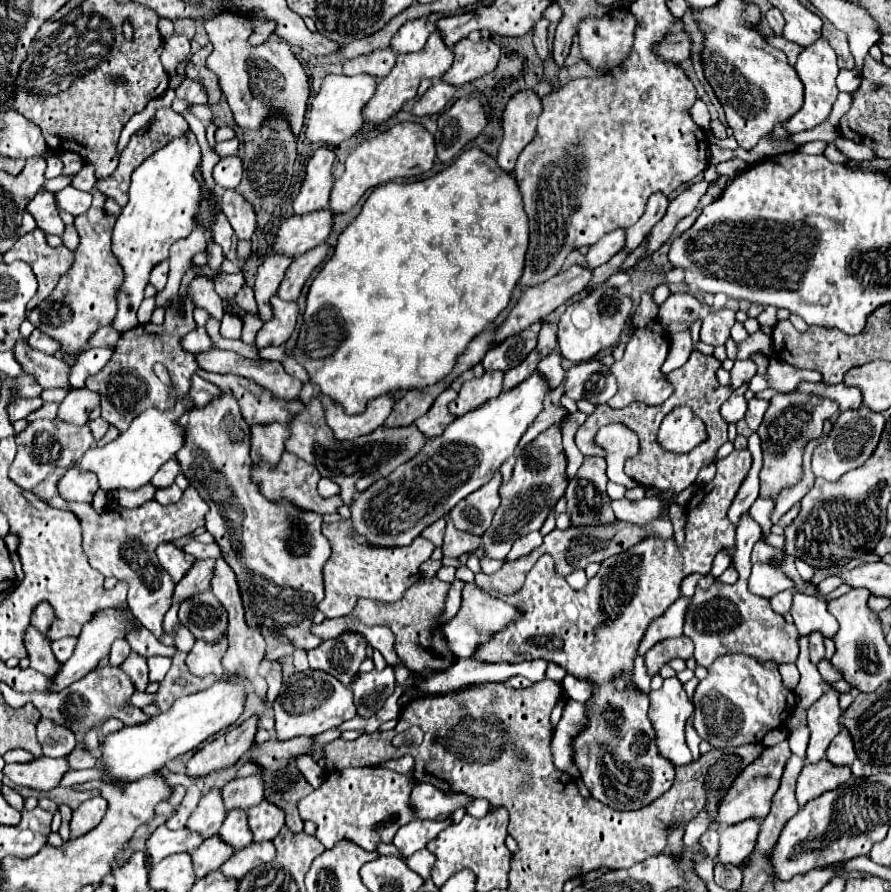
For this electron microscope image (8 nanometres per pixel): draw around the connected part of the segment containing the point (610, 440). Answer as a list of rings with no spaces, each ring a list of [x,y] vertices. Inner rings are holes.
[[[604,426],[600,428],[596,442],[606,450],[608,478],[626,488],[638,486],[632,478],[624,474],[626,458],[638,454],[638,436],[632,430],[626,430],[626,426]]]

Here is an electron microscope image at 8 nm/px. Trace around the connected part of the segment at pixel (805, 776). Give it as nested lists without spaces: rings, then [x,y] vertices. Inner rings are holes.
[[[822,760],[814,766],[804,766],[802,774],[796,782],[796,802],[804,808],[806,802],[818,798],[828,790],[836,790],[850,778],[850,768],[846,766],[830,766],[830,762]]]

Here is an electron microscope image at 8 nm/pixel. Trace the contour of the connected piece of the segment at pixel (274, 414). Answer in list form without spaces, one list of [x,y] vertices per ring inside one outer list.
[[[198,370],[204,380],[216,384],[222,390],[232,390],[234,398],[240,404],[242,418],[248,424],[270,424],[280,422],[284,426],[290,424],[290,418],[302,410],[300,400],[282,400],[270,394],[266,388],[258,386],[254,380],[238,378],[232,374],[206,374],[204,370]]]

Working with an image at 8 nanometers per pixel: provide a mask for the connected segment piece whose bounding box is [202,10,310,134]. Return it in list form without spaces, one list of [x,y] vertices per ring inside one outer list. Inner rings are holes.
[[[224,10],[212,18],[202,18],[202,26],[214,46],[214,52],[208,56],[208,66],[214,74],[218,74],[220,88],[234,112],[236,124],[240,128],[258,130],[270,114],[286,110],[290,126],[294,134],[298,134],[302,130],[310,90],[308,76],[290,46],[286,42],[284,46],[250,46],[248,36],[252,20],[234,10]]]

